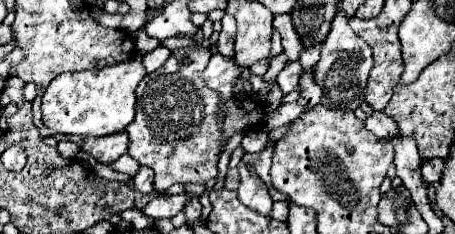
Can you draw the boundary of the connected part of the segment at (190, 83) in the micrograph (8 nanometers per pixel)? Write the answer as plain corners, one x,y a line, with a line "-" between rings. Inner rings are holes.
206,45
200,49
176,49
154,73
148,73
136,89
136,117
126,127
130,135
128,153
154,171
154,189
166,191
174,183
206,183
218,175
218,153
224,139
234,133
262,129
266,103
256,95
234,95
222,103
218,91
202,85
198,77
198,57
210,57
-
224,105
222,129
218,129
218,109

